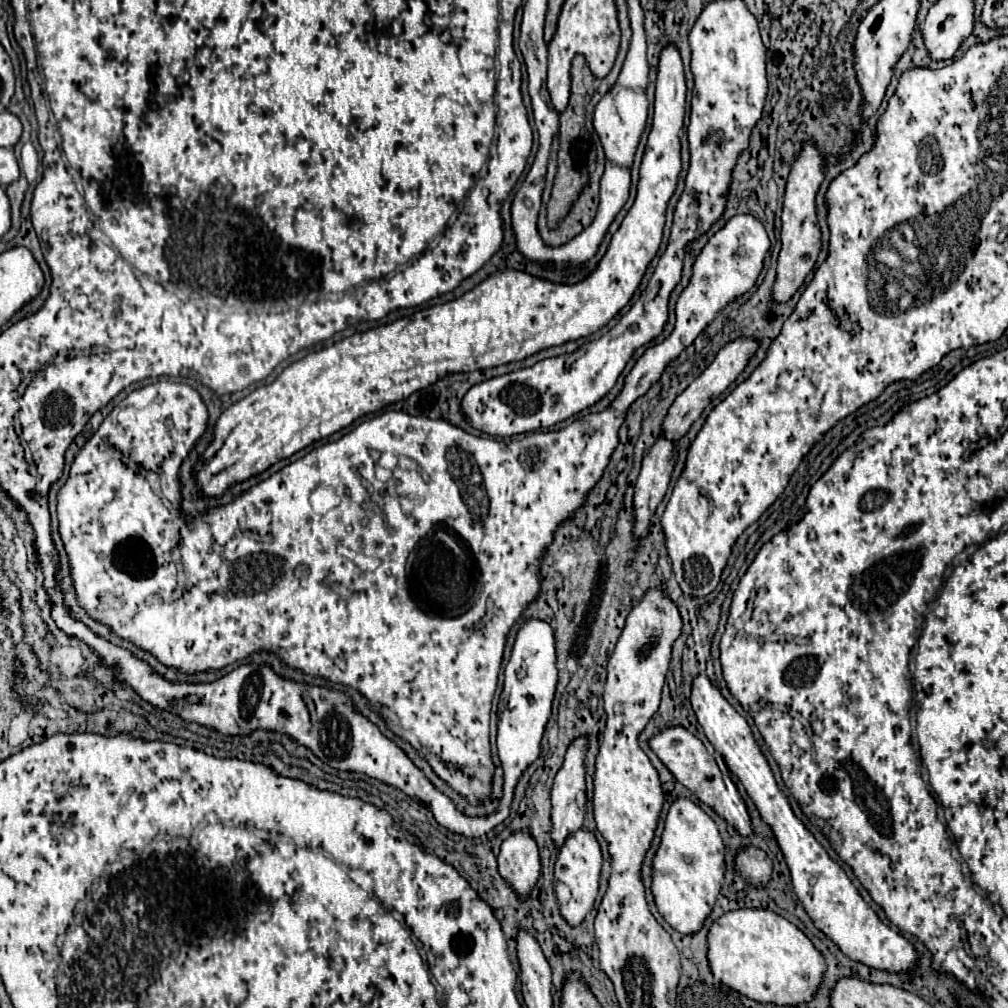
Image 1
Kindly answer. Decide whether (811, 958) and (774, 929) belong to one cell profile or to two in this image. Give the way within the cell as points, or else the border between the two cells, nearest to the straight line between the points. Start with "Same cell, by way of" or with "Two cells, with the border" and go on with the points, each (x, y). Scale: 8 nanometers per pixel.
Same cell, by way of (792, 947)

